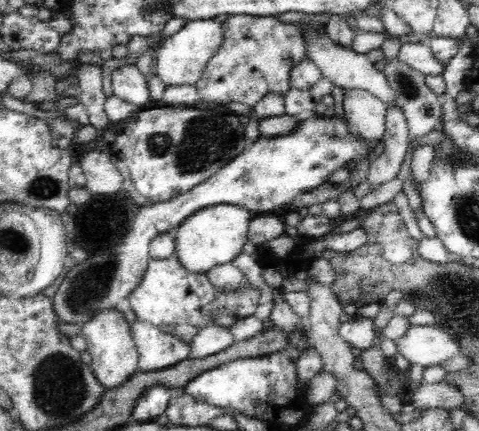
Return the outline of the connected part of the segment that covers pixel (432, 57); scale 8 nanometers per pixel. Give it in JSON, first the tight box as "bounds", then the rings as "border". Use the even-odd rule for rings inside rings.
{"bounds":[399,42,446,76],"border":[[[405,42],[401,46],[399,61],[426,76],[442,76],[446,66],[436,58],[436,54],[427,44]]]}

